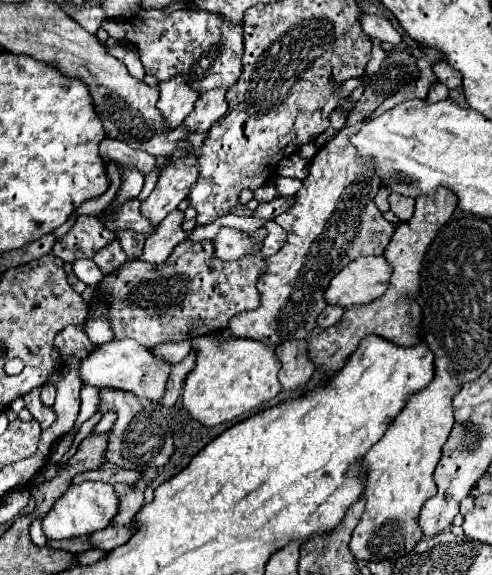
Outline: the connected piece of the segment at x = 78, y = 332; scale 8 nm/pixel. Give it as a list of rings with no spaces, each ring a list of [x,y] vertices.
[[[86,322],[80,326],[66,326],[60,334],[56,334],[56,348],[60,360],[64,362],[64,366],[72,366],[72,370],[76,370],[80,360],[94,350],[92,342],[88,342],[88,334],[84,328]]]

